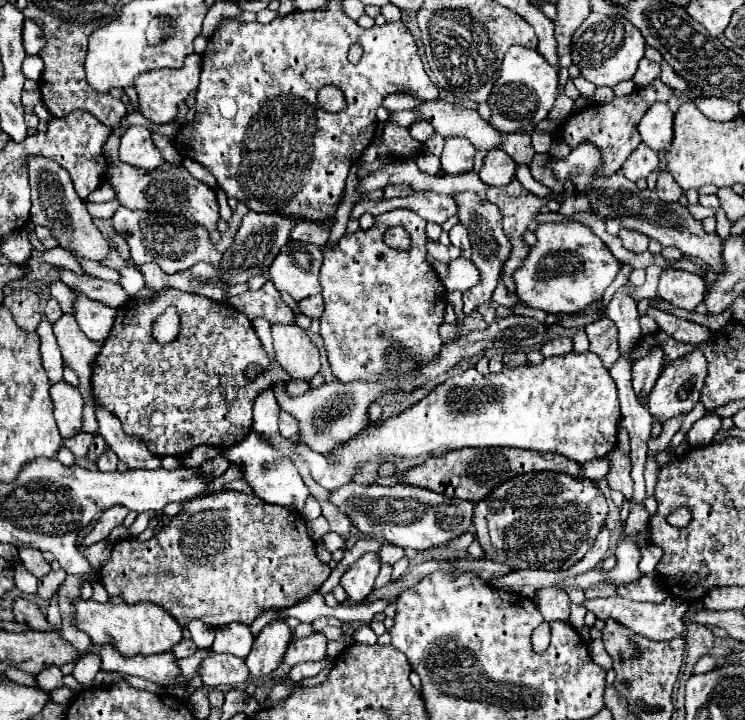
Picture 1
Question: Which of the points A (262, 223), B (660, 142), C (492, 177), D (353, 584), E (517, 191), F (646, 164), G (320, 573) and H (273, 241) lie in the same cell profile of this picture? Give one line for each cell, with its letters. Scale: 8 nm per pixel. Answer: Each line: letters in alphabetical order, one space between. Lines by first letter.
A H
B
C
D
E
F
G

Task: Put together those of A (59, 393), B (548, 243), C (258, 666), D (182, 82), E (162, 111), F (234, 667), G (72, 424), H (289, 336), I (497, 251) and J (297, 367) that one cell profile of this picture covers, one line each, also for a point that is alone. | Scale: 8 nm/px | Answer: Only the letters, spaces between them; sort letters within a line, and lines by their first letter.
A G
B
C
D E
F
H J
I

